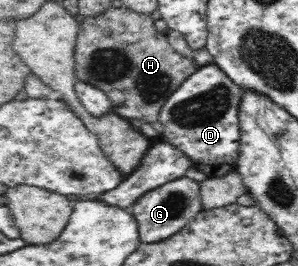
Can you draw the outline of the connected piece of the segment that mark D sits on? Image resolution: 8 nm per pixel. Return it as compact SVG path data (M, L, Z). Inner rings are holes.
M216 63L196 69L173 92L159 112L159 126L176 122L187 128L186 134L170 134L162 140L174 144L187 153L192 166L210 178L224 176L235 170L240 144L239 113L240 86Z

